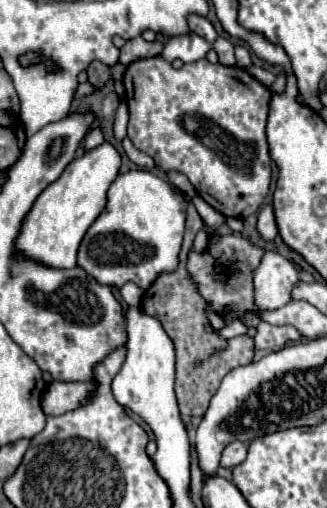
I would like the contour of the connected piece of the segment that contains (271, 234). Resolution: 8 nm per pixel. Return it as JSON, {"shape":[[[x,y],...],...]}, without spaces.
{"shape":[[[266,204],[260,214],[258,214],[258,232],[264,240],[274,240],[278,234],[278,226],[276,226],[276,218],[274,218],[274,208],[272,204]]]}

